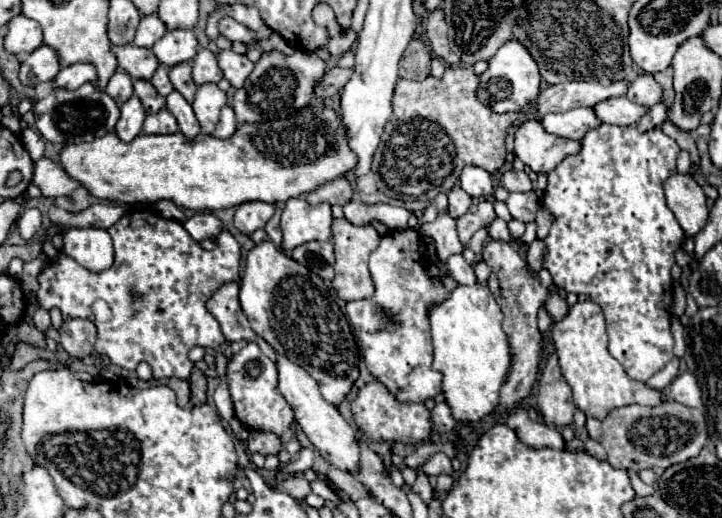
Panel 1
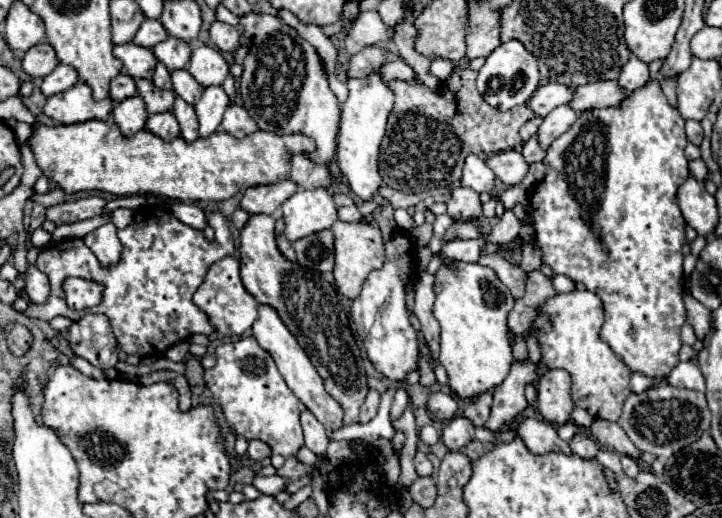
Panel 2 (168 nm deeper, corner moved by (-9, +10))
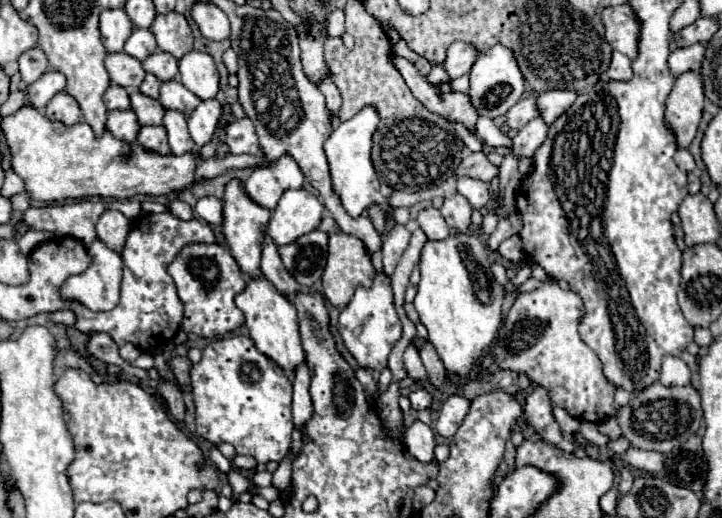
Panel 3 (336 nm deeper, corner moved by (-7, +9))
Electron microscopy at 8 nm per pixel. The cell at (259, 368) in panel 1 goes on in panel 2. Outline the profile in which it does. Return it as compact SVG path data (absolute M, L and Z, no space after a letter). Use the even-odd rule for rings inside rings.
M244 337L236 343L222 343L216 349L216 367L204 371L204 381L212 391L214 399L220 403L226 421L230 423L236 435L244 435L246 439L262 439L272 447L272 453L280 453L284 457L298 453L304 445L302 429L300 429L300 401L286 387L282 375L276 369L276 363L268 351L264 351L254 337Z

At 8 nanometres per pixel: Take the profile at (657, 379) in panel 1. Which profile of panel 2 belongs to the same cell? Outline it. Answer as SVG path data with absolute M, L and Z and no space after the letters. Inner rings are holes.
M634 373L630 377L630 389L634 393L642 393L642 391L646 391L650 387L656 387L658 383L660 383L658 377L648 377L648 375L642 375L642 373Z

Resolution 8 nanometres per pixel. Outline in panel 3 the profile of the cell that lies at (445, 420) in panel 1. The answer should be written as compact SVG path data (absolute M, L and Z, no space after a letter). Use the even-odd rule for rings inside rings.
M418 388L418 390L410 392L408 400L410 400L410 406L412 406L414 410L426 410L426 408L432 406L432 396L430 396L424 388Z

